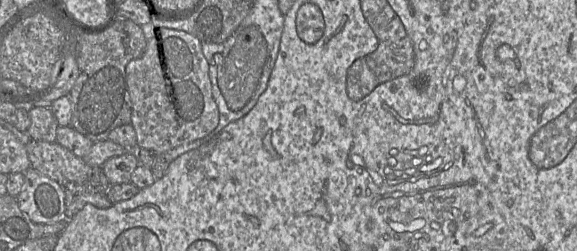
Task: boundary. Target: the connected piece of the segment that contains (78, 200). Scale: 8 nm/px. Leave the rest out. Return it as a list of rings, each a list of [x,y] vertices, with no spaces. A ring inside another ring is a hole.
[[[88,182],[83,184],[63,185],[65,192],[64,219],[71,219],[86,204],[107,209],[113,205],[105,194],[99,193]]]

